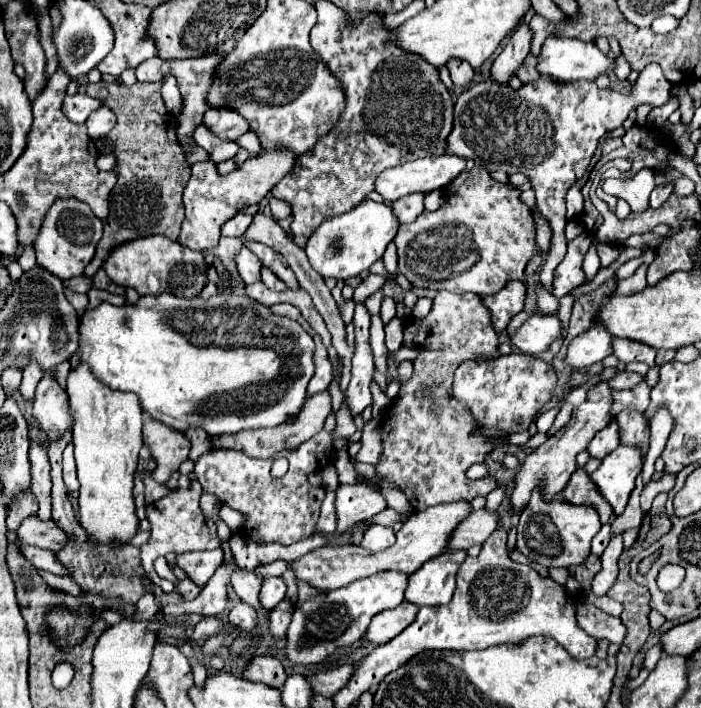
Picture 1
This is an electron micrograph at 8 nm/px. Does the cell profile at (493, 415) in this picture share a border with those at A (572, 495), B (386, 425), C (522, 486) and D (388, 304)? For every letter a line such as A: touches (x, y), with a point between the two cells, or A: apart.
A: apart
B: touches (459, 399)
C: apart
D: apart

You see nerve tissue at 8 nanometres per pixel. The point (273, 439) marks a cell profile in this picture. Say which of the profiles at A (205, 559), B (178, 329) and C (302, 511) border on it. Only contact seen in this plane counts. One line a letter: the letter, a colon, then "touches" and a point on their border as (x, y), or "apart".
A: apart
B: touches (264, 427)
C: touches (242, 452)

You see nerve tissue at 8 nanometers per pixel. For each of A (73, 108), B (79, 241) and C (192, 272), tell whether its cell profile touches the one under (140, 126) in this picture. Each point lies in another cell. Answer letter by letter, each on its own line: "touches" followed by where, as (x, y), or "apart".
A: touches (94, 98)
B: touches (95, 248)
C: touches (135, 239)

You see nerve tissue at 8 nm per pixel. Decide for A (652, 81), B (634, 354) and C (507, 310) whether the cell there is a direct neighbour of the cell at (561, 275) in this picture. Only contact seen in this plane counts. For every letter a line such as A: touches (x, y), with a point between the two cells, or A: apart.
A: touches (557, 265)
B: apart
C: apart

